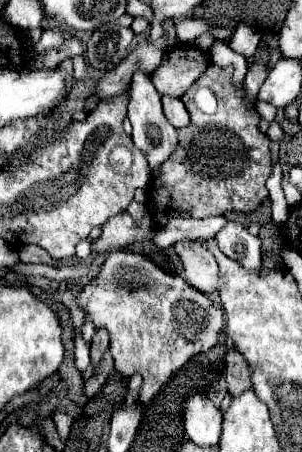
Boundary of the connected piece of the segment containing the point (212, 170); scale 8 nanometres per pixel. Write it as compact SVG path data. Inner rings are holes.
M213 62L205 72L193 82L193 86L181 96L183 104L189 108L191 122L185 128L177 128L179 144L175 152L161 164L161 174L151 176L147 184L147 208L153 214L155 226L165 226L173 216L191 216L205 218L225 212L253 212L267 196L265 180L271 174L271 154L269 138L259 130L259 114L251 102L245 100L245 88L237 88L233 82L233 66L221 68Z

